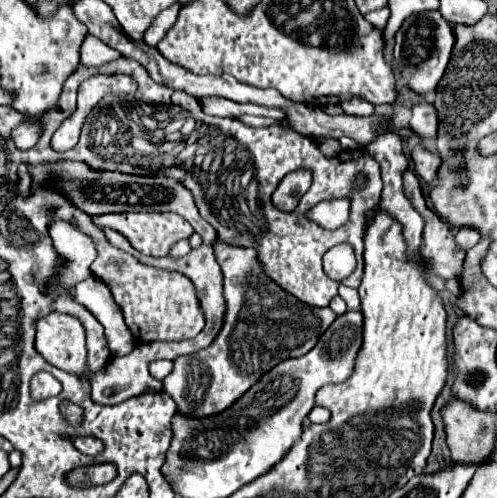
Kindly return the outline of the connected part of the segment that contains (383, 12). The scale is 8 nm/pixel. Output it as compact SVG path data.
M386 6L386 8L380 8L378 12L368 12L368 14L366 14L366 20L368 20L370 24L378 26L378 28L384 28L386 22L388 22L388 16L390 16L390 10L388 10L388 6Z

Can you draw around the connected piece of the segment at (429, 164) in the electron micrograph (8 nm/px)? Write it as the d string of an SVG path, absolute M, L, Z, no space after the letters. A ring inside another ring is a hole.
M416 144L412 150L412 160L414 160L414 168L416 174L426 182L432 184L438 176L438 168L442 164L440 156L436 152L430 152L428 148L424 148L422 144Z

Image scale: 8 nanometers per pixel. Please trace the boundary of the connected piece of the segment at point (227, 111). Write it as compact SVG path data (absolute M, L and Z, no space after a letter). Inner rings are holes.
M202 98L202 108L206 114L210 116L230 116L230 118L238 118L244 114L254 114L254 116L272 116L282 120L284 112L280 108L266 108L260 104L238 104L226 98Z

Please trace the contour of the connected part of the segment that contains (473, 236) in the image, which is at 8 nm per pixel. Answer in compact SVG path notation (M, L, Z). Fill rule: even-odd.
M462 226L458 232L456 232L456 244L464 250L472 248L472 244L476 244L480 240L480 230L472 228L472 226Z

